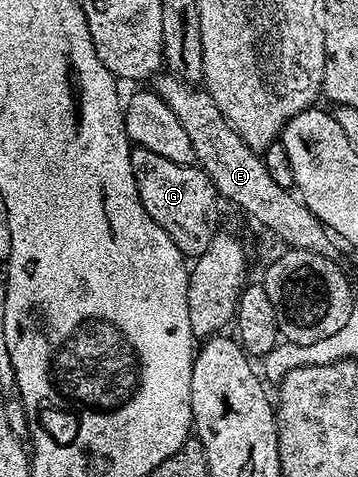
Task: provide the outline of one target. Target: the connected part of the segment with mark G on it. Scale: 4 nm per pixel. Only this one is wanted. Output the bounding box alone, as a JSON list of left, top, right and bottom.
[129,147,219,259]

